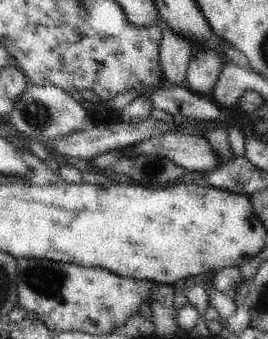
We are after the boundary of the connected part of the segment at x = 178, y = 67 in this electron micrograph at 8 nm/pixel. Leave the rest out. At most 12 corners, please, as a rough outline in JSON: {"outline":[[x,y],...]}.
{"outline":[[163,26],[164,84],[186,84],[192,43]]}

